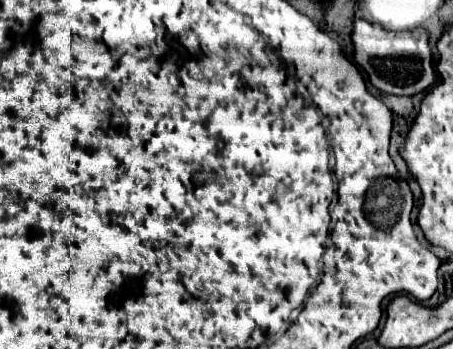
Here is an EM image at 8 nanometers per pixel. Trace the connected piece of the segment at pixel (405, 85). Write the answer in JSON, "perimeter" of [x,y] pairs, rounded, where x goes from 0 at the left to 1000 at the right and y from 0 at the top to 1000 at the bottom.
{"perimeter":[[[786,60],[777,117],[786,135],[781,181],[812,209],[817,238],[861,272],[923,272],[936,255],[949,255],[962,226],[962,169],[949,135],[949,89],[927,77],[927,89],[848,89],[812,60]]]}

